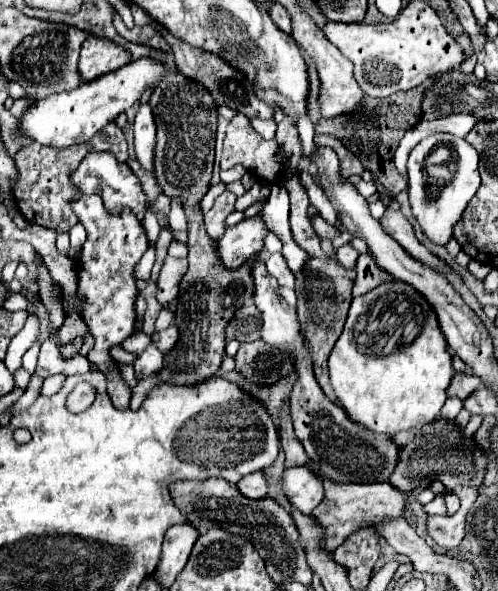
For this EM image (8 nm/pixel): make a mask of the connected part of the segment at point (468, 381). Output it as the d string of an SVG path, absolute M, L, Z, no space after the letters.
M462 372L462 374L454 374L454 380L450 382L450 388L446 390L448 396L458 396L460 400L464 400L470 392L474 392L478 386L482 384L482 380L478 380L478 376L474 376L472 372Z

